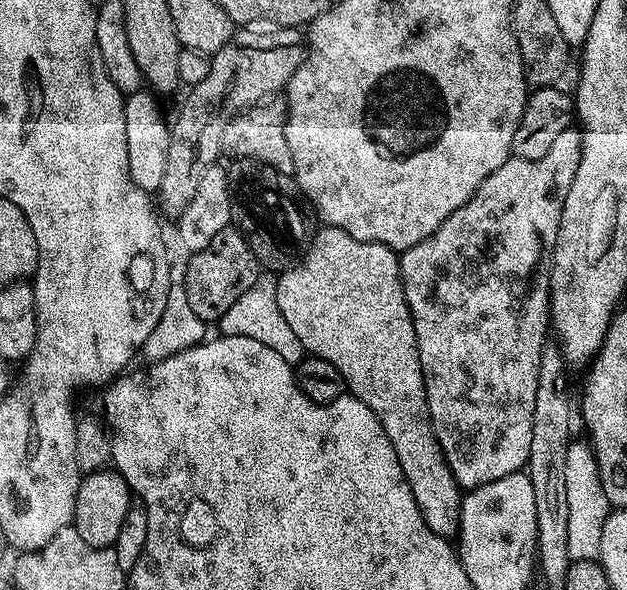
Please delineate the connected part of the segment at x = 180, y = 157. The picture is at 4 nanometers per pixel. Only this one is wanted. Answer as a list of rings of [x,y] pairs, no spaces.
[[[251,32],[236,33],[216,54],[210,55],[209,76],[186,91],[187,99],[175,123],[169,126],[165,176],[161,176],[157,191],[167,214],[182,214],[189,200],[193,200],[197,183],[205,176],[205,168],[220,161],[225,124],[244,110],[260,105],[268,96],[278,95],[303,62],[304,47],[302,50],[299,46],[270,46],[267,42],[255,42],[254,36],[247,33]]]

